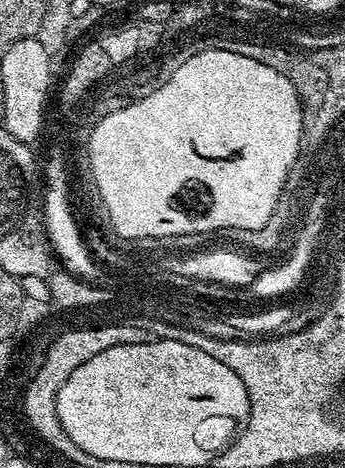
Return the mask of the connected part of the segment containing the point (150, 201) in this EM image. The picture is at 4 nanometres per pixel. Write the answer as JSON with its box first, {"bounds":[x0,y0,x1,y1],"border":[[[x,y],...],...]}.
{"bounds":[89,51,298,236],"border":[[[202,51],[177,67],[175,74],[159,90],[153,91],[152,95],[116,110],[99,122],[90,135],[89,154],[90,165],[97,174],[98,184],[102,187],[102,194],[106,197],[118,230],[130,236],[163,235],[210,229],[215,226],[261,225],[269,218],[270,212],[278,206],[276,201],[278,189],[282,184],[283,174],[290,165],[290,158],[294,157],[297,144],[298,105],[295,104],[290,85],[286,83],[284,75],[280,75],[280,71],[272,71],[272,67],[264,67],[264,63],[256,63],[256,59],[248,59],[244,55],[236,55],[230,51]]]}

